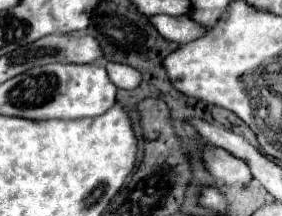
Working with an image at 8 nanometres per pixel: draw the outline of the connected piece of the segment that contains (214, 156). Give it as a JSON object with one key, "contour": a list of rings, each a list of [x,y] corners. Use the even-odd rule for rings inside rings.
{"contour":[[[202,143],[200,159],[202,159],[206,171],[222,185],[232,185],[232,183],[250,185],[250,181],[252,181],[248,165],[244,161],[232,157],[228,151],[224,151],[220,147]]]}

